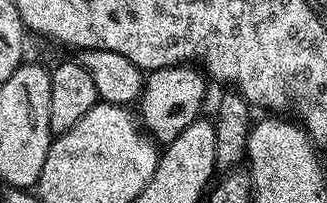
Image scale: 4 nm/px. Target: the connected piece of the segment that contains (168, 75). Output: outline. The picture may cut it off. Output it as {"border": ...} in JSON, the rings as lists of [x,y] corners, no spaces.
{"border":[[[174,64],[171,68],[153,68],[146,73],[143,92],[137,101],[137,116],[148,136],[166,146],[194,120],[200,119],[203,99],[207,96],[209,80],[198,67]]]}

